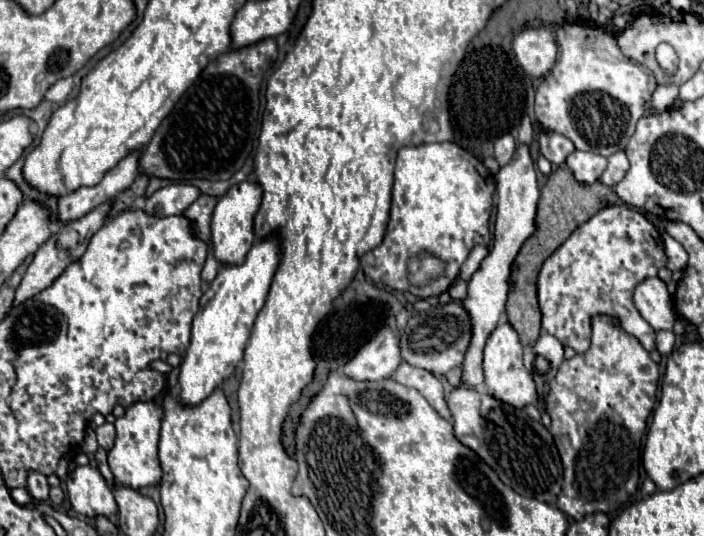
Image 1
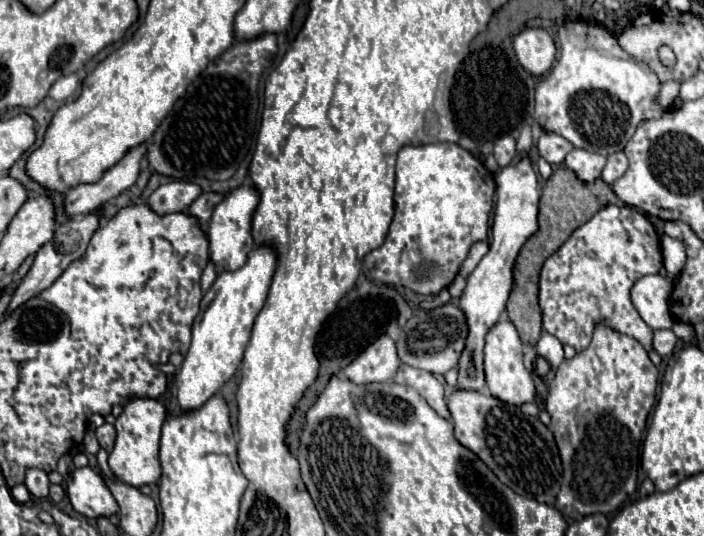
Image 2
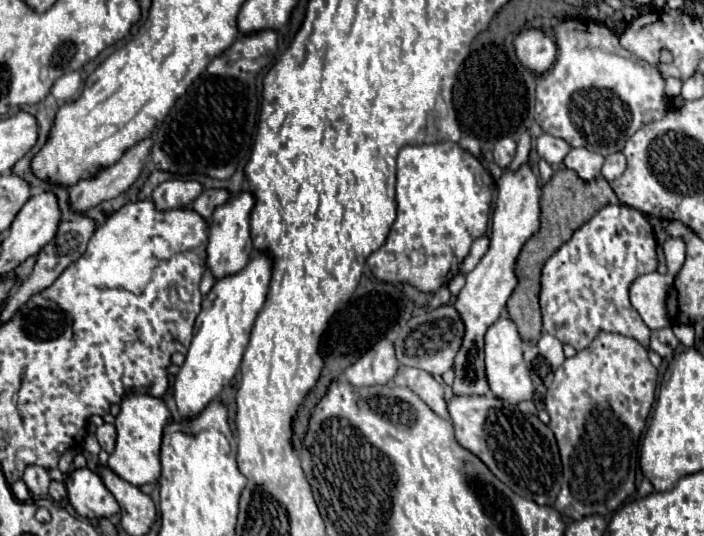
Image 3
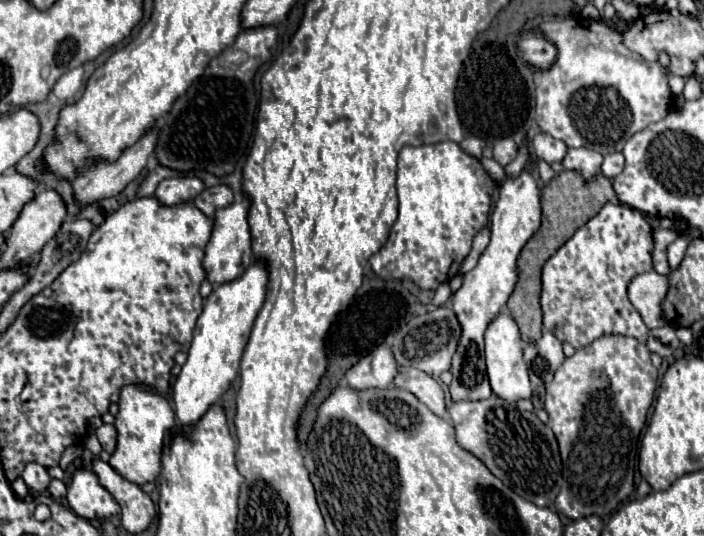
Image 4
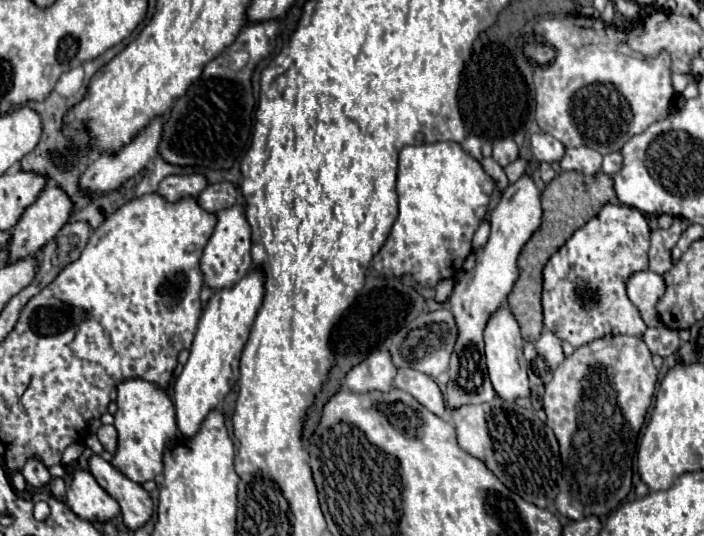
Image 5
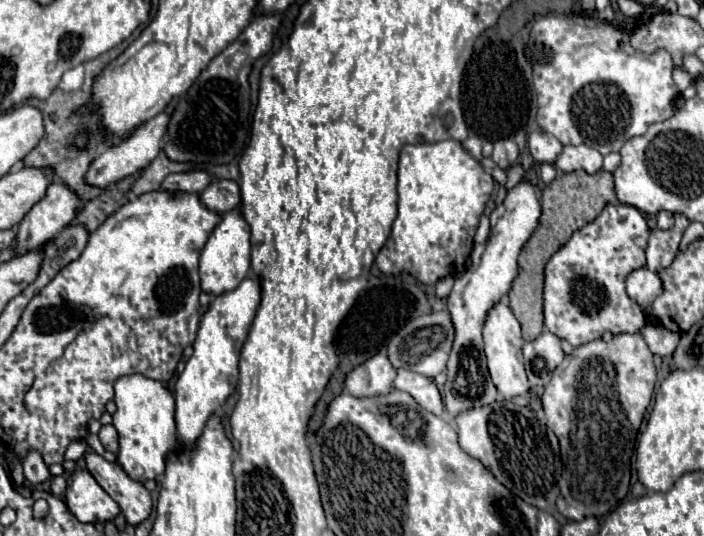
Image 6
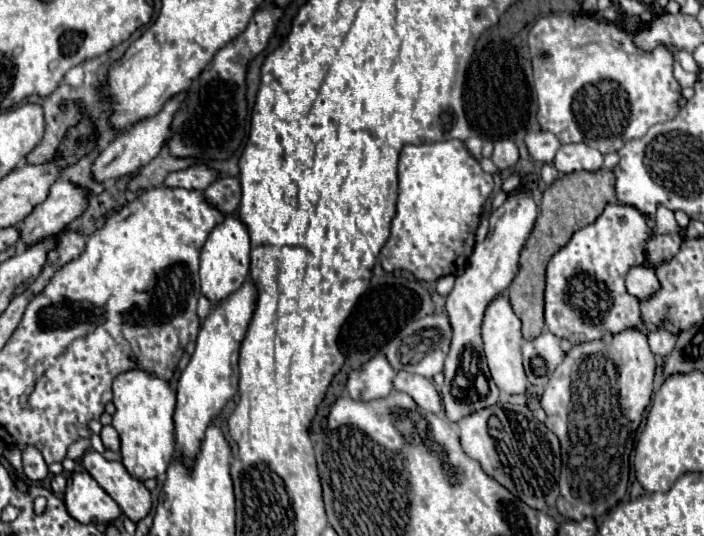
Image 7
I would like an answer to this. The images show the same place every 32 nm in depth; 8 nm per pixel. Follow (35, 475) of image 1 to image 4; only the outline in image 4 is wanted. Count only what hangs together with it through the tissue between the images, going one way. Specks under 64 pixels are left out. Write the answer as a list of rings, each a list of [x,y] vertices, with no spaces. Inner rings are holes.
[[[28,462],[26,468],[24,468],[24,472],[22,472],[22,478],[28,484],[28,488],[34,490],[36,494],[44,492],[46,486],[50,484],[48,470],[42,464],[38,464],[38,462]]]

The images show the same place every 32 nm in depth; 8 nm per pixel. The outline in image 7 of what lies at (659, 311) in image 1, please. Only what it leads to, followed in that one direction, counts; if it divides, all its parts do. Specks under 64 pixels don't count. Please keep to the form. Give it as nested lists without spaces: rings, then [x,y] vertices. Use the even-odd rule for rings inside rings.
[[[632,266],[630,272],[626,274],[626,288],[632,296],[636,296],[638,300],[644,300],[644,298],[652,296],[652,292],[656,292],[658,280],[650,268]]]

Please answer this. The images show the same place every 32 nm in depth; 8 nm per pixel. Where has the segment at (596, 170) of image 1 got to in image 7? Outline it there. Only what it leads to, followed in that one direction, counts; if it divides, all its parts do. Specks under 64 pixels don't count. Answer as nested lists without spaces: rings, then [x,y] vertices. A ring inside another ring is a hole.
[[[562,144],[556,158],[554,166],[562,174],[578,172],[578,170],[588,170],[594,172],[602,166],[602,154],[586,144]]]

